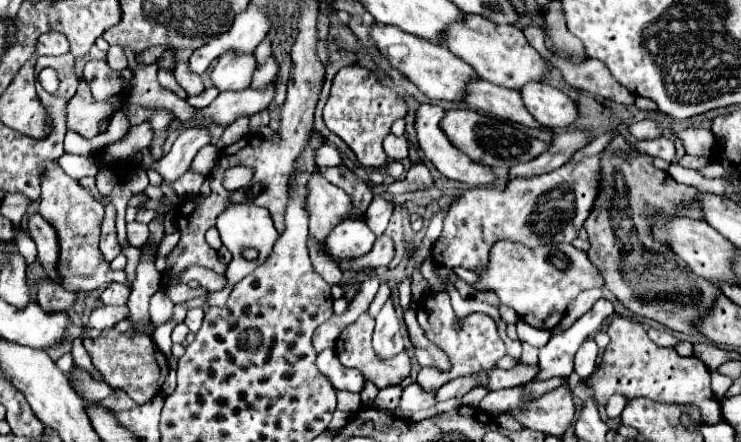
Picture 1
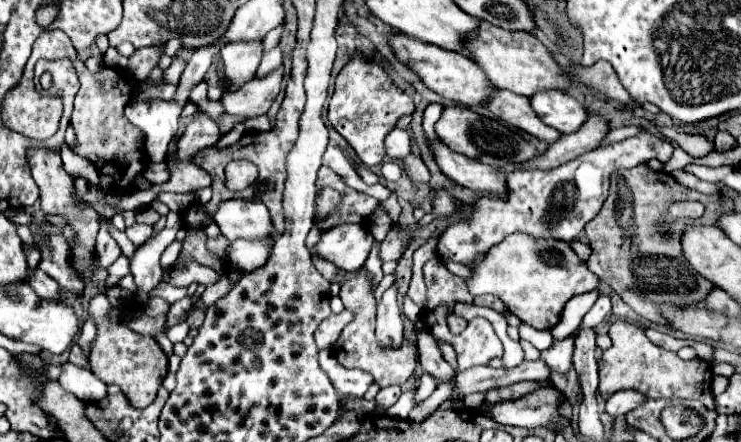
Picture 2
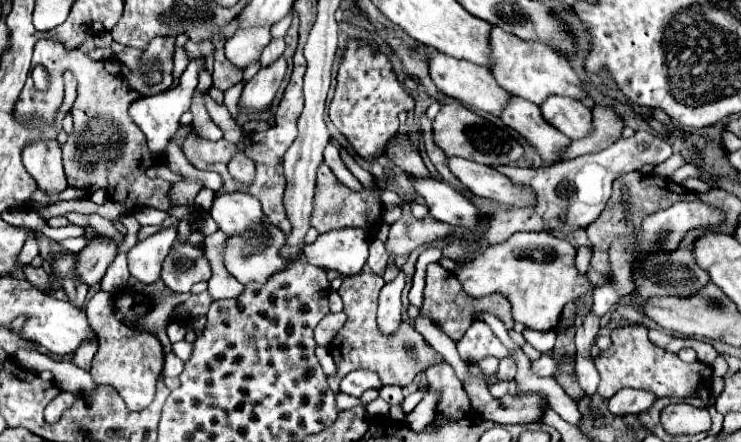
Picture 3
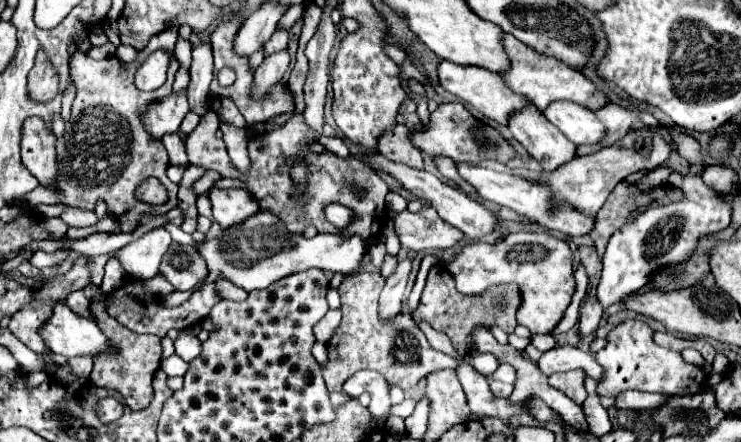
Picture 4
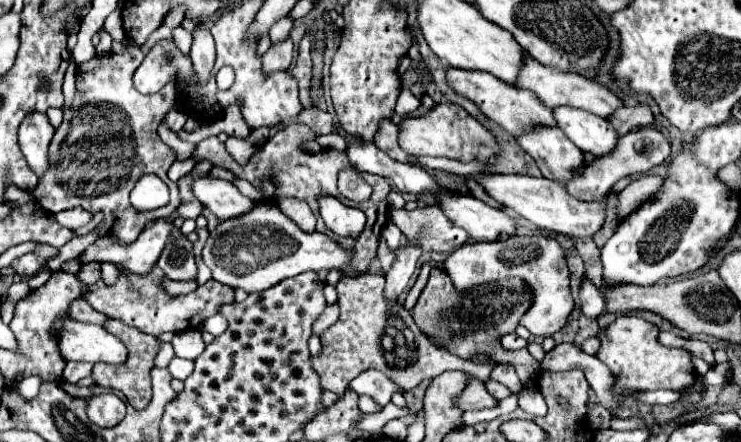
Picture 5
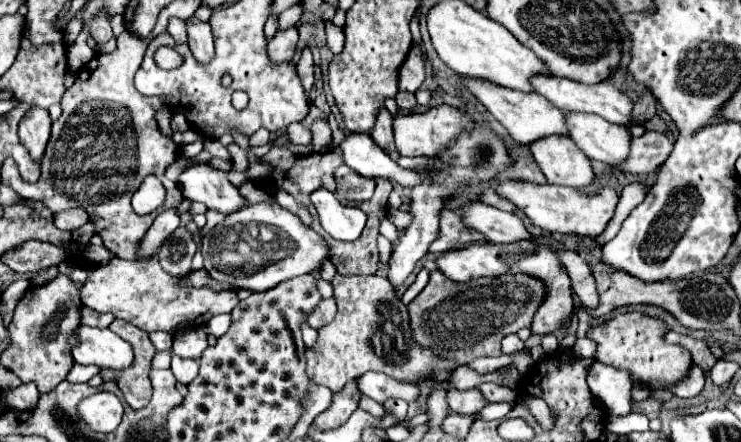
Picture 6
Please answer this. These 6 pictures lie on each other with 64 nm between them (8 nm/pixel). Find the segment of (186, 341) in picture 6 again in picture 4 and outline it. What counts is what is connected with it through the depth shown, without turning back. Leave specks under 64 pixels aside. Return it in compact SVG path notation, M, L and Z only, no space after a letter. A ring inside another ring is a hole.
M182 332L180 338L174 340L174 348L176 348L176 354L178 354L182 360L190 362L192 358L196 358L196 356L200 354L200 340L198 340L196 336L190 336L190 334Z

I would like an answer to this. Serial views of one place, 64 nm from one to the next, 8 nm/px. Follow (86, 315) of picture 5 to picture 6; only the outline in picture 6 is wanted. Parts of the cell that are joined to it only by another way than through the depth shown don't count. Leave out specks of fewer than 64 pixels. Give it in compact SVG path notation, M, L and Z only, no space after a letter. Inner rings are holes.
M88 306L80 308L80 322L88 324L88 326L96 326L96 328L108 328L108 324L114 320L114 316L104 316Z

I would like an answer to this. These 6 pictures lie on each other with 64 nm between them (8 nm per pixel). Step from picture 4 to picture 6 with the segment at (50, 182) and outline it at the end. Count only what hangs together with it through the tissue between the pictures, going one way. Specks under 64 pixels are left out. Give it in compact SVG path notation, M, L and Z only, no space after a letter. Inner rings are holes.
M30 108L20 120L20 128L18 128L20 142L28 148L36 164L42 164L50 128L52 128L52 120L48 116L48 110L42 110L42 108Z

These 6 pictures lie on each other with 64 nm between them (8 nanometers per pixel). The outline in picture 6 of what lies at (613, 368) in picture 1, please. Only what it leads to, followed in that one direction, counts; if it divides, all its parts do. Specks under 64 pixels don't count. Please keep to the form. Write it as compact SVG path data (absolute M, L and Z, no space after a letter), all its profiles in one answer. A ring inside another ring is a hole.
M626 312L610 318L602 326L594 326L588 336L598 342L598 350L594 354L598 362L618 370L626 370L636 384L658 390L682 380L682 376L688 374L688 368L692 366L692 356L686 348L670 346L664 342L662 336L666 334L666 330L666 324L656 318L644 316L640 312Z

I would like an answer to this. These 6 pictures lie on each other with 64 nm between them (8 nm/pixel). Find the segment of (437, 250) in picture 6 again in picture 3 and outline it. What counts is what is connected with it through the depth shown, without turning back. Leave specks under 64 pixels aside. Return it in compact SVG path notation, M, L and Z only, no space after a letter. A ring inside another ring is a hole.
M430 214L422 220L410 216L400 216L400 220L390 228L390 236L386 240L386 252L394 256L410 254L416 246L428 244L440 236L450 236L452 228L444 222L434 220Z

